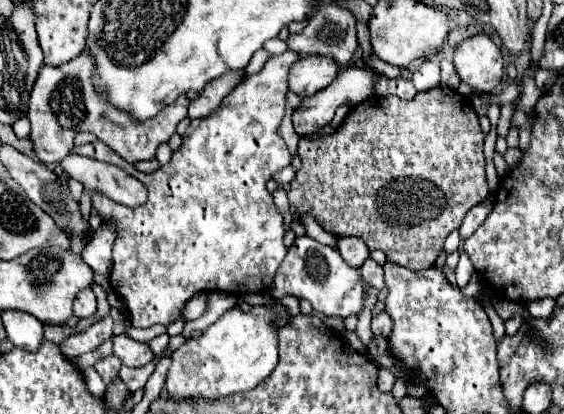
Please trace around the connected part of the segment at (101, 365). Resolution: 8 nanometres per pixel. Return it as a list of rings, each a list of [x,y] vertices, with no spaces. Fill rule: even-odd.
[[[112,354],[112,356],[106,356],[104,360],[98,360],[98,362],[94,364],[94,368],[96,368],[96,372],[102,376],[102,380],[104,380],[106,384],[110,384],[112,380],[116,380],[116,378],[118,378],[120,360]]]

